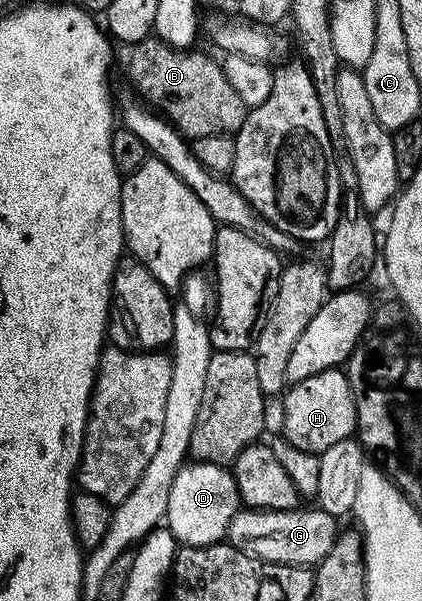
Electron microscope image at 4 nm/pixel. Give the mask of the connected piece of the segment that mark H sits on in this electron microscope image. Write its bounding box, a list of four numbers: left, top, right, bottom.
[281,370,356,456]

